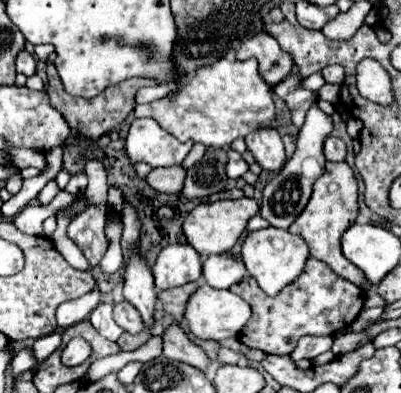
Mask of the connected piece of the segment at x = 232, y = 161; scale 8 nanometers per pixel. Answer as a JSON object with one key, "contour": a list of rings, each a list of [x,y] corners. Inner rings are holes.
{"contour":[[[229,148],[229,174],[227,174],[227,176],[229,176],[229,178],[241,178],[247,170],[249,170],[249,166],[247,166],[247,162],[241,158],[241,154]]]}

